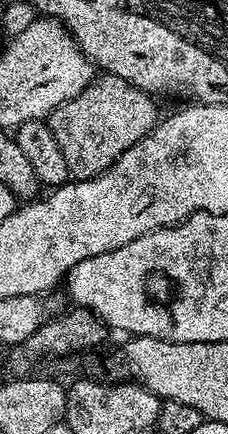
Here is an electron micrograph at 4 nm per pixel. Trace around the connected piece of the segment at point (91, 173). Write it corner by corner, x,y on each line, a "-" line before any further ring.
100,74
70,102
62,102
46,117
54,142
62,149
69,173
77,180
101,176
130,146
156,127
156,104
149,93
117,76

